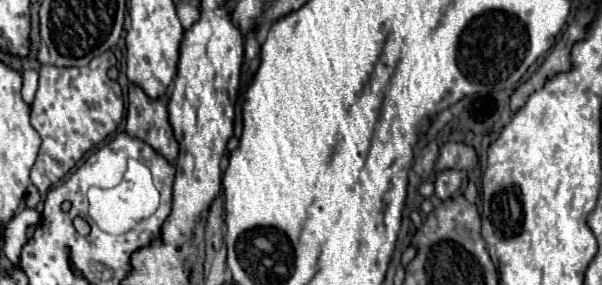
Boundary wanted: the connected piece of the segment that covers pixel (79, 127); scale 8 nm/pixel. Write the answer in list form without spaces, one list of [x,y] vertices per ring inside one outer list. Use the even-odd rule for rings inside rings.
[[[105,51],[85,67],[43,65],[39,71],[39,89],[31,103],[31,125],[41,135],[39,157],[31,169],[31,183],[39,193],[63,179],[77,161],[107,139],[123,119],[123,95],[117,81],[107,77],[115,55]]]

